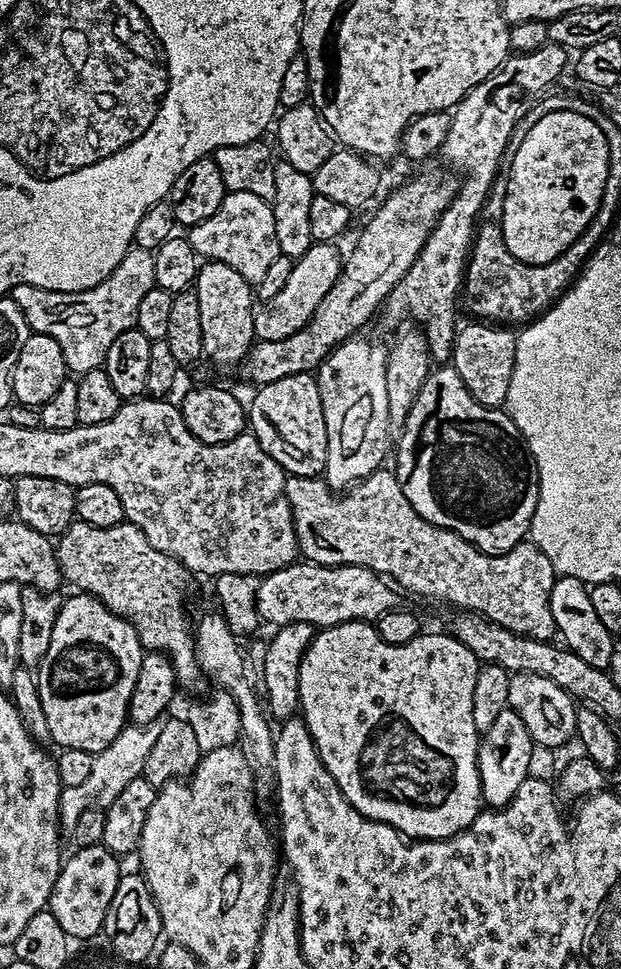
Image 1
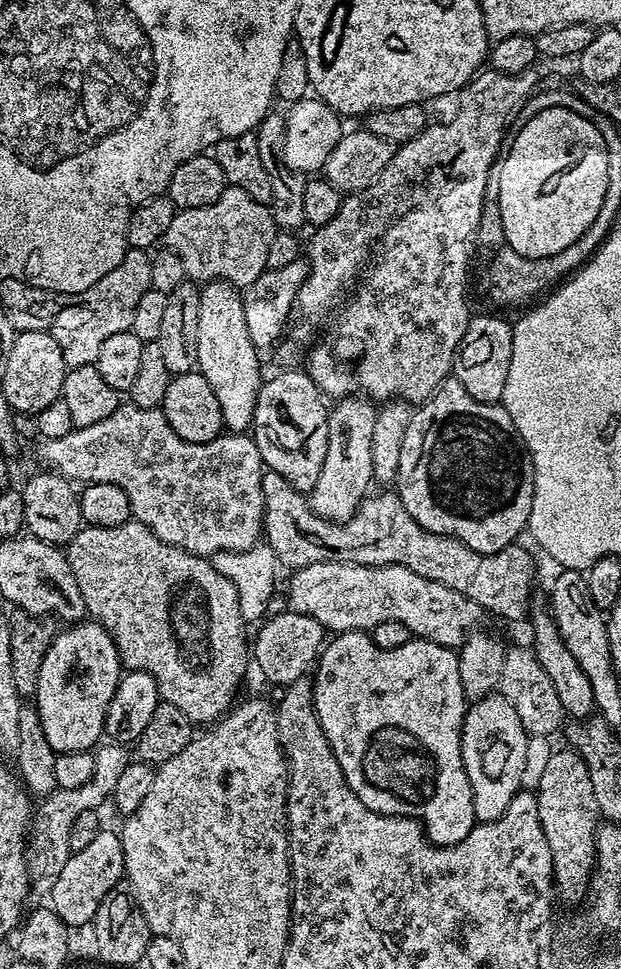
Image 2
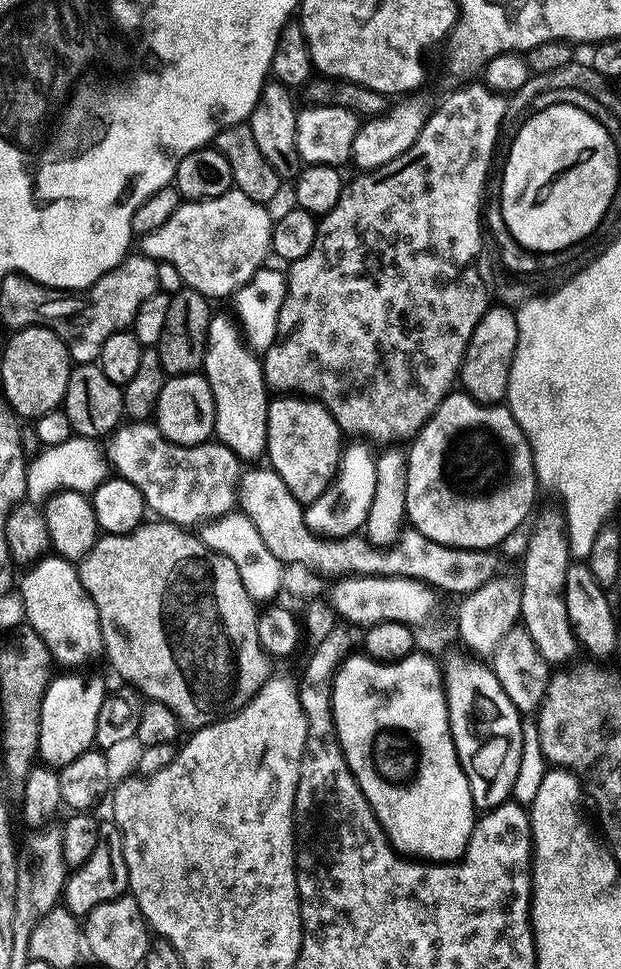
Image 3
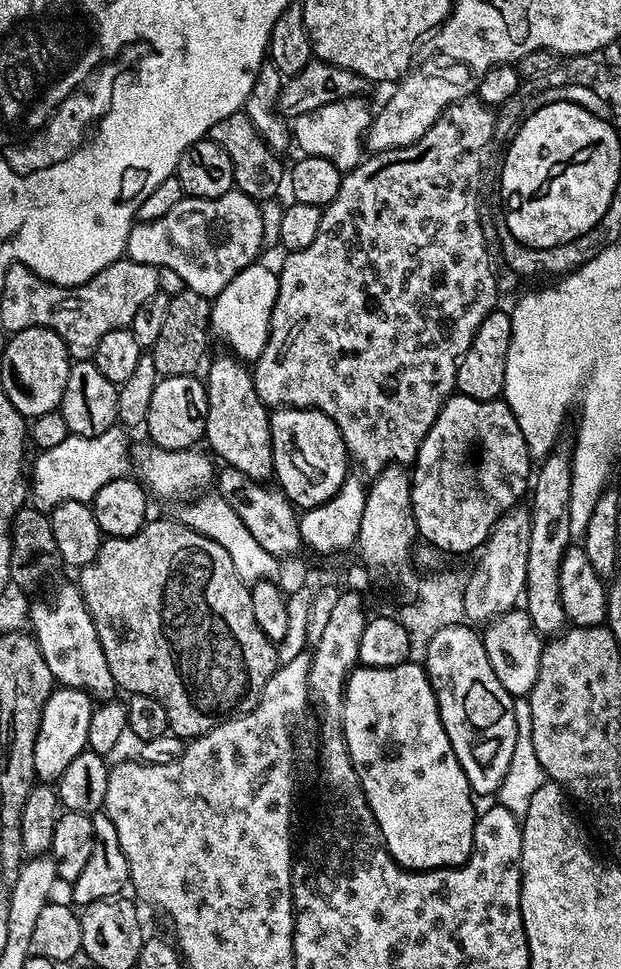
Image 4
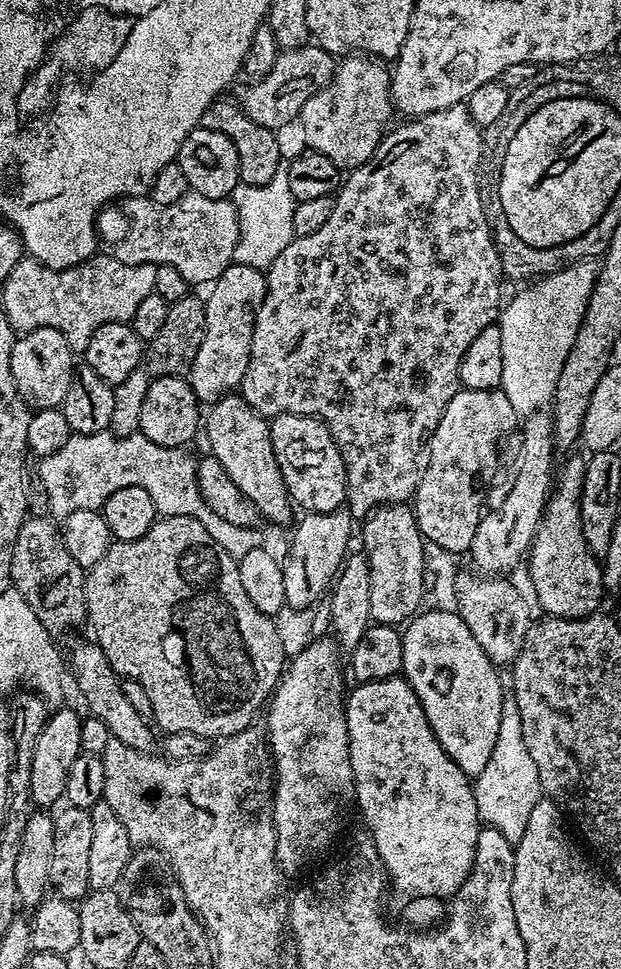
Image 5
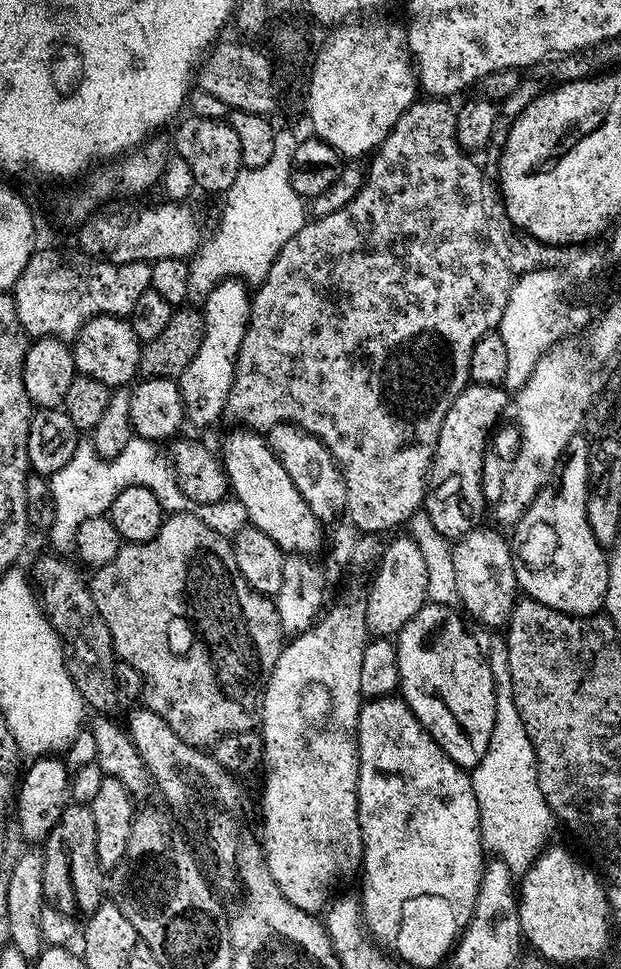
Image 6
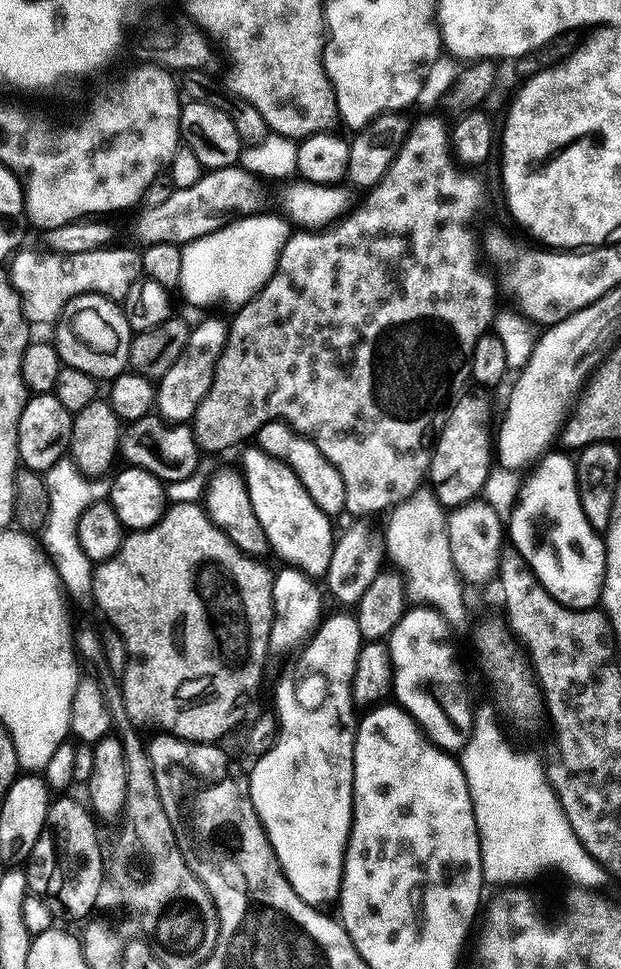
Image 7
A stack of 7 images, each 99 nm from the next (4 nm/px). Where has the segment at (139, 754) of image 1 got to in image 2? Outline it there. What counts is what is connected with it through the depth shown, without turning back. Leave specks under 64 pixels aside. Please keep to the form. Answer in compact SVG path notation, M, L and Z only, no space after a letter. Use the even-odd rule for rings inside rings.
M111 742L97 747L94 752L96 758L94 778L90 778L90 782L86 786L80 786L78 790L56 788L55 791L39 801L30 825L30 831L26 837L28 875L34 878L32 890L35 895L37 893L47 897L51 893L55 877L62 874L62 866L66 866L66 862L72 857L70 829L73 826L74 818L78 818L78 814L82 814L82 810L99 809L100 803L107 796L109 799L115 793L118 778L122 778L122 770L126 770L130 763L128 752L129 749L125 745Z

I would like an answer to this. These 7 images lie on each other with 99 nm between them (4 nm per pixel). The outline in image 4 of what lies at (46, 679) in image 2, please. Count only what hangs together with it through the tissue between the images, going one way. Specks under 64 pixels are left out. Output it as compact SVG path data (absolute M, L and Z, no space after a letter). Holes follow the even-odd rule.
M57 687L42 710L38 742L34 742L34 770L37 781L58 782L66 774L66 766L88 748L90 714L94 701L88 693L77 688Z

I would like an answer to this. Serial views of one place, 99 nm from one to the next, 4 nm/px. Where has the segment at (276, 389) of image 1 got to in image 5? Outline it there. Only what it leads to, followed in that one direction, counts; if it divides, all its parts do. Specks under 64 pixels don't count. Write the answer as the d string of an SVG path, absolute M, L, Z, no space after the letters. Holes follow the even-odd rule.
M302 414L273 416L270 420L270 438L286 490L297 509L304 508L300 510L308 514L323 514L345 507L348 491L342 454L321 420Z

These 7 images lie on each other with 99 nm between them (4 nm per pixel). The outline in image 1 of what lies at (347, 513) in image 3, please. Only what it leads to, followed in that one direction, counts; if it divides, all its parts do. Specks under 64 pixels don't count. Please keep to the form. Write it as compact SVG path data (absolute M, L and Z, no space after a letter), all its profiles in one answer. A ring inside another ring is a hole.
M353 338L344 341L338 345L332 353L323 362L320 363L318 369L318 383L320 385L320 397L322 398L322 414L326 414L326 438L328 439L328 461L323 470L326 477L328 487L333 490L347 490L353 484L359 484L361 480L381 467L380 464L384 460L384 455L389 455L390 444L388 448L388 439L390 433L388 431L388 403L386 402L386 362L388 361L388 348L385 345L375 344L372 340L360 340L361 338Z

